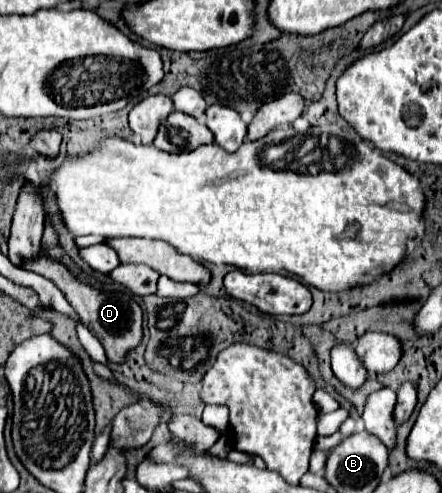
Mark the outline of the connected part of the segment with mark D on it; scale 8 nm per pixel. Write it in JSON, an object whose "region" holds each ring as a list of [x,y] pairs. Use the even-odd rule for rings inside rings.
{"region":[[[40,253],[40,259],[38,259],[38,261],[26,263],[26,265],[22,265],[22,267],[28,269],[28,271],[34,271],[34,273],[44,275],[46,279],[50,279],[50,281],[54,281],[54,283],[58,285],[58,289],[66,295],[68,303],[70,303],[70,305],[74,307],[74,311],[78,313],[80,321],[82,321],[82,323],[92,331],[92,335],[96,335],[98,341],[104,345],[108,361],[114,361],[114,363],[122,361],[124,355],[140,343],[140,339],[142,339],[142,309],[140,309],[140,305],[138,305],[134,299],[130,299],[126,293],[102,293],[102,291],[96,291],[96,289],[92,289],[90,285],[84,285],[84,283],[80,283],[78,279],[74,279],[72,273],[70,273],[66,267],[62,267],[62,265],[50,261],[50,259],[46,259],[42,253]]]}

